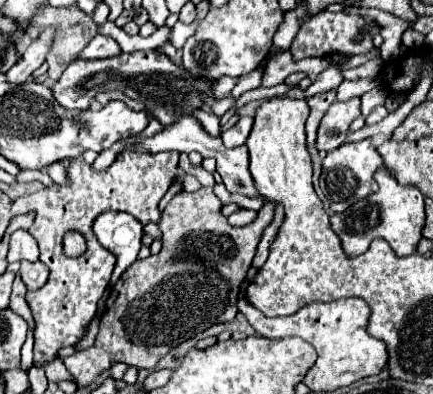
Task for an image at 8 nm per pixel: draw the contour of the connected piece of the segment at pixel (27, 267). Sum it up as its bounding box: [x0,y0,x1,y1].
[20,261,48,291]

